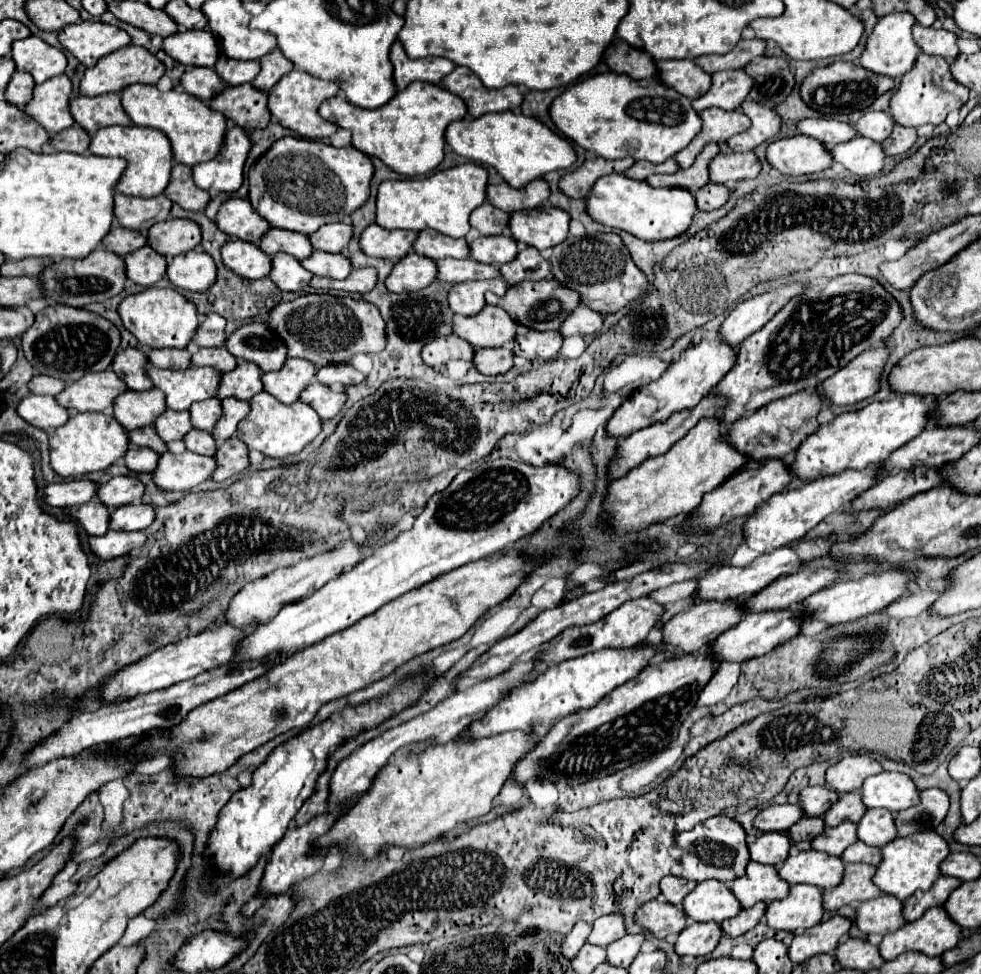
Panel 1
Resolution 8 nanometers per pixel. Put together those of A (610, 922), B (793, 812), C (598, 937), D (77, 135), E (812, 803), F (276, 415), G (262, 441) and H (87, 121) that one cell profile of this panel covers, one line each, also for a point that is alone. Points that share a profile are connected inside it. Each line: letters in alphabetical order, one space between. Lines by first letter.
A C
B
D
E
F G
H

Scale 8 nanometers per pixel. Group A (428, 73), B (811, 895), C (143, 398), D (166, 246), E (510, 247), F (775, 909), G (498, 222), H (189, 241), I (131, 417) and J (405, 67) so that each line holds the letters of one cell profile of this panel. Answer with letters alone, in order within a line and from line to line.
A J
B F
C I
D H
E
G

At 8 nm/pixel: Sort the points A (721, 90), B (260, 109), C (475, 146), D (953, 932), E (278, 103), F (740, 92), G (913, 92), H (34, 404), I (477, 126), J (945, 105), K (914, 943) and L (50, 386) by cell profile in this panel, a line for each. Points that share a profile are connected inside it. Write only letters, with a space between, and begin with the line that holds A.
A F
B
C I
D K
E
G J
H
L

